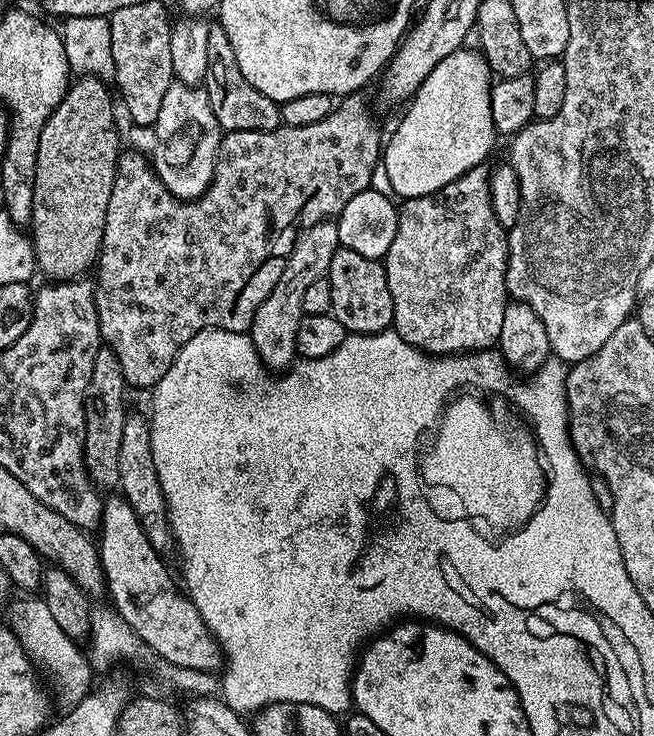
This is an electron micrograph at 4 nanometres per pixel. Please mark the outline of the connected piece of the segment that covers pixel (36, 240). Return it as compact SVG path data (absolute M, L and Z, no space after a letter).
M81 75L73 79L68 85L68 92L58 102L58 106L50 114L46 126L42 126L42 138L38 138L38 162L34 170L34 206L32 207L32 223L30 225L30 239L32 241L32 252L36 256L36 266L39 275L49 276L47 279L52 282L67 282L83 277L88 267L93 267L100 255L100 243L104 233L104 223L106 222L106 210L110 206L110 194L114 190L116 181L116 166L120 163L122 147L120 148L120 132L116 129L116 112L112 109L113 93L108 93L109 85L103 79L94 76Z

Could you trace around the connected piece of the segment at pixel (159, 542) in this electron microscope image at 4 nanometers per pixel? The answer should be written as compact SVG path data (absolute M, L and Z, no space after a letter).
M128 414L126 424L122 426L122 447L118 453L119 491L134 510L142 530L148 535L150 546L154 546L156 552L167 554L173 551L174 541L172 529L168 527L168 507L162 494L162 482L158 482L158 470L154 470L154 450L150 450L151 429L147 415Z

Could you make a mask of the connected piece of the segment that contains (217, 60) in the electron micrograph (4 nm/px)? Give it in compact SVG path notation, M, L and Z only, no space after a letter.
M218 22L208 24L207 61L208 73L205 74L203 87L210 98L210 106L214 110L214 118L218 118L224 132L241 132L254 130L255 132L269 132L281 127L280 104L266 98L262 90L254 90L242 70L238 70L238 58L234 58L234 46L230 46L230 38L226 38L226 30Z

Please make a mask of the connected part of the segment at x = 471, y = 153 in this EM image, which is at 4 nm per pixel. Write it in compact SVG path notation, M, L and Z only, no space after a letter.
M467 47L459 48L454 54L450 54L446 58L442 58L442 62L438 62L438 66L434 66L434 70L430 70L430 74L426 78L426 82L422 82L422 86L414 95L407 101L408 109L404 112L404 117L400 120L400 125L392 132L392 137L387 137L386 143L382 148L382 176L388 179L388 184L391 195L399 198L401 201L409 200L410 198L422 198L426 194L434 194L438 190L442 190L442 186L450 186L450 182L454 182L454 178L458 178L462 174L466 174L472 168L479 168L485 163L484 159L492 152L492 143L498 140L498 133L490 118L490 94L494 83L494 73L489 68L483 55L479 51L473 50L468 52Z

